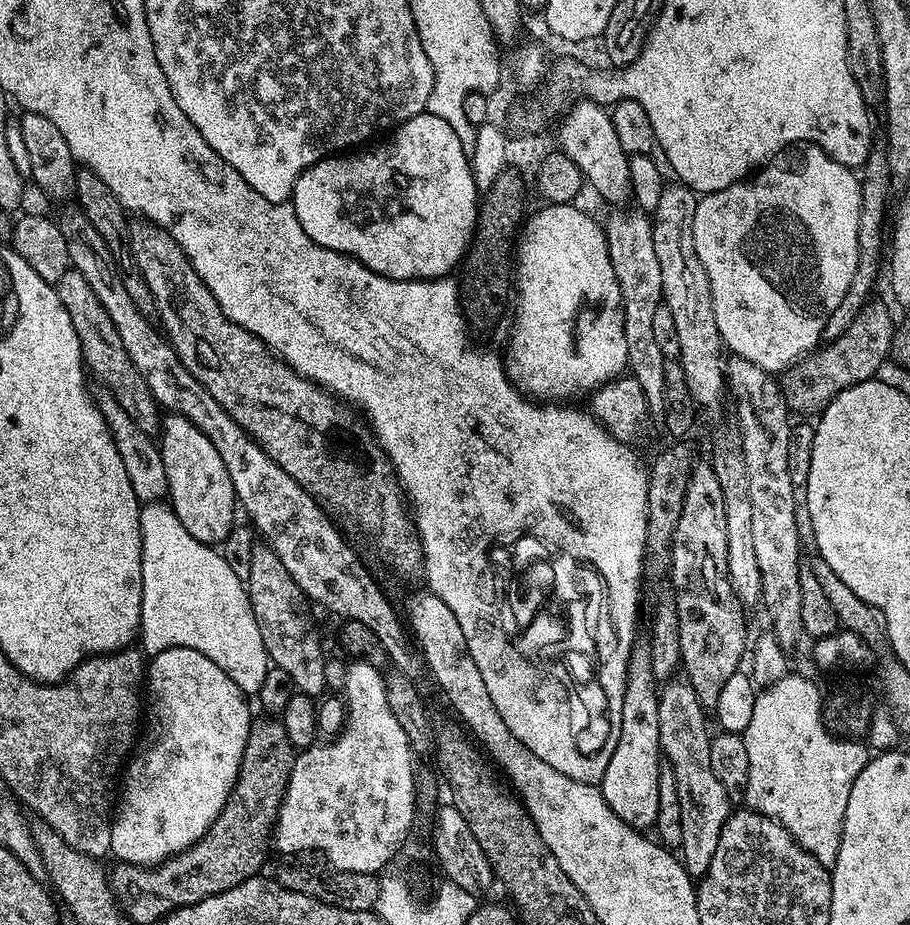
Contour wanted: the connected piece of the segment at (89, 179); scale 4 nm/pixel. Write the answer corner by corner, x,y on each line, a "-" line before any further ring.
81,167
76,173
74,194
80,202
79,211
102,236
109,254
112,255
112,261
120,275
121,282
127,293
130,294
130,298
133,299
134,306
145,314
151,314
154,310
157,311
158,305
154,294
150,290
150,286
146,284
146,278
140,273
140,267
136,264
134,258
134,250
132,249
134,232
133,229
128,229
129,213
118,202
114,190
110,190
110,186
106,186
106,182
102,182
102,178
98,178
98,174
94,174
88,168

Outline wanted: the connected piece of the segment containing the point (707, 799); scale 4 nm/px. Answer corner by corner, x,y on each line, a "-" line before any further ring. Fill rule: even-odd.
669,679
658,692
658,738
666,767
674,774
678,790
682,818
682,838
678,848
684,851
682,863
689,876
699,878
708,869
717,846
718,834
730,814
730,792
714,778
714,770
710,770
710,731
704,725
705,709
700,707
700,700
687,679
676,679

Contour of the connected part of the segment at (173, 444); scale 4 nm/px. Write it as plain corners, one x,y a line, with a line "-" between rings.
168,414
163,417
158,445
168,483
166,496
178,522
182,522
198,542
219,545
219,540
231,534
238,509
226,463
222,462
221,455
206,434
184,416

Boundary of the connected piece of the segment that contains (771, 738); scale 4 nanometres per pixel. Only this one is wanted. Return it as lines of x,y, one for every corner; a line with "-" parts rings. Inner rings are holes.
786,674
770,687
759,689
755,698
750,724
742,733
748,759
748,777
742,789
744,800
748,803
745,805
761,812
763,816
771,816
818,863
831,866
836,863
836,854
840,849
840,831
844,825
850,786
854,778
858,778
861,770
868,765
869,749
863,743
860,745
860,742
837,738
829,733
822,719
820,688
804,676

